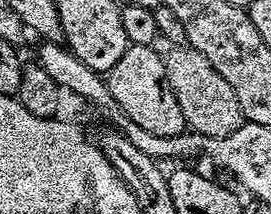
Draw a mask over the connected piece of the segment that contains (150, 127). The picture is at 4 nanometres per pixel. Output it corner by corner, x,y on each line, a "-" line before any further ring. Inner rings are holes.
129,45
128,50
114,64
114,68
107,71
106,81
108,91
118,100
122,112
138,124
138,128
146,128
154,136
178,136
185,133
186,127
182,108
178,108
178,100
174,92
168,87
164,58
152,52
149,46

